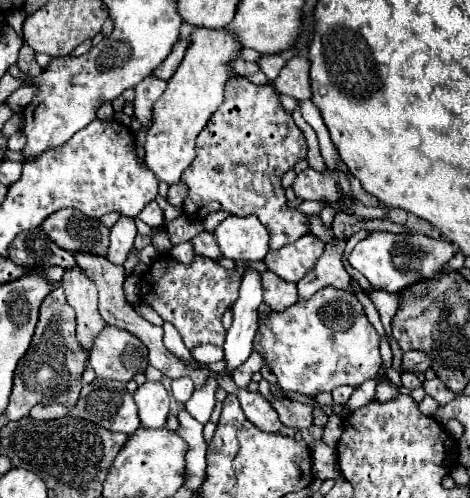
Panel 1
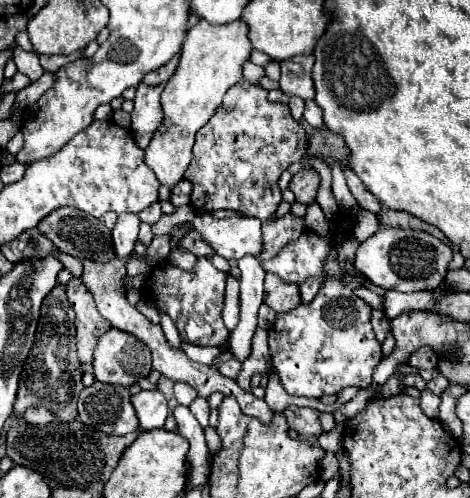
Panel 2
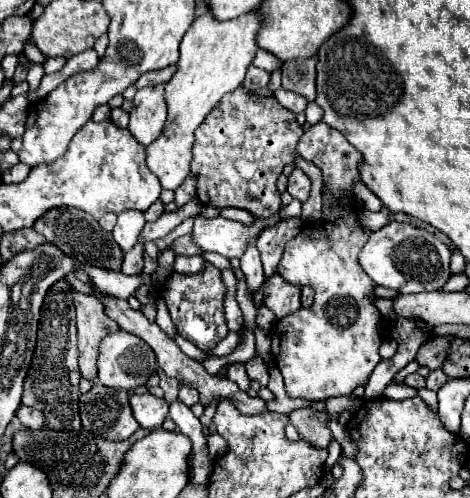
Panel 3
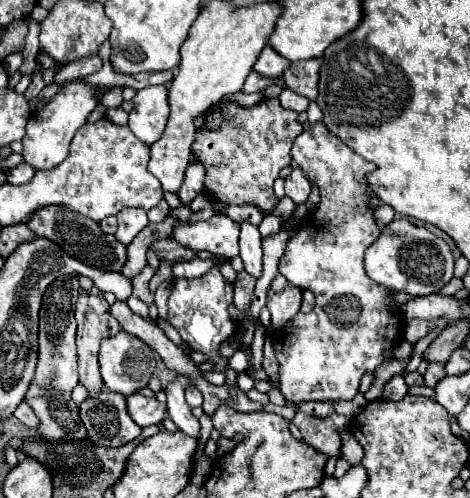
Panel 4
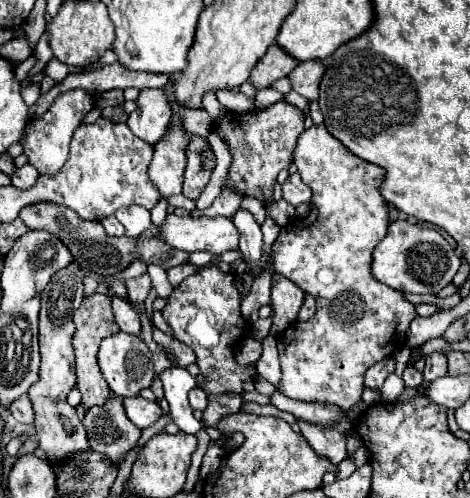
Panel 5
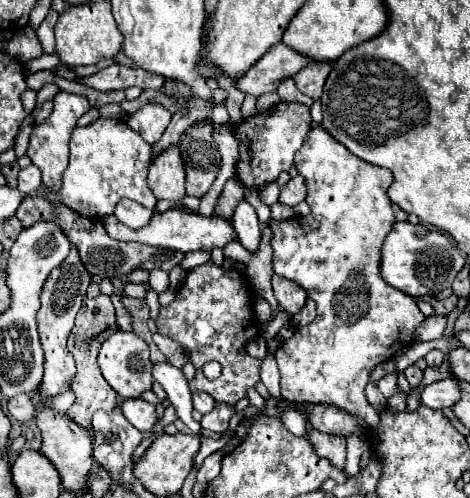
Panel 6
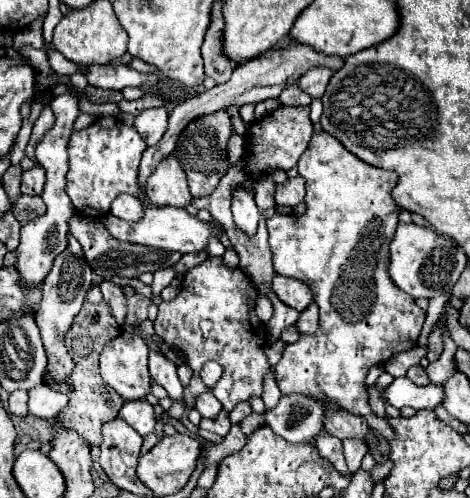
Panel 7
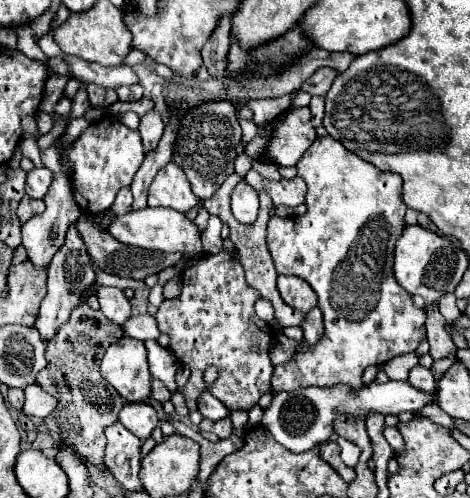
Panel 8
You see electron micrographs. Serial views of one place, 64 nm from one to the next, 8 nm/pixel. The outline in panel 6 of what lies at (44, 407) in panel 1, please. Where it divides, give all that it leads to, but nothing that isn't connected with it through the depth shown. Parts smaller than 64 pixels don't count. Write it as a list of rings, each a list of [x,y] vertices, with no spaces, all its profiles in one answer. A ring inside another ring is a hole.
[[[20,394],[20,396],[14,396],[12,400],[8,400],[8,410],[10,410],[12,418],[16,418],[18,422],[24,422],[24,424],[34,418],[34,406],[32,406],[28,394]]]

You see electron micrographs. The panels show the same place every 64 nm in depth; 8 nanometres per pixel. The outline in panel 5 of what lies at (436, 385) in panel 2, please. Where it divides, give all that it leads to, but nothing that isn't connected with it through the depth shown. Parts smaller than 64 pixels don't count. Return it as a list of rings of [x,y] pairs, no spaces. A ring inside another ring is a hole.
[[[434,352],[426,358],[426,368],[424,368],[424,380],[426,382],[434,382],[436,378],[446,374],[446,356],[442,356],[440,352]]]

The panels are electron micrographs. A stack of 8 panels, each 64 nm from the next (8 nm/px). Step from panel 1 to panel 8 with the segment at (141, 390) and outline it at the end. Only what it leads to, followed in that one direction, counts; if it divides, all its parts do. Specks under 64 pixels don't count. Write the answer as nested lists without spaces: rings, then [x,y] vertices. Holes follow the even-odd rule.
[[[136,402],[136,404],[126,404],[120,410],[120,422],[140,440],[146,440],[152,434],[152,430],[158,426],[158,416],[150,404]]]

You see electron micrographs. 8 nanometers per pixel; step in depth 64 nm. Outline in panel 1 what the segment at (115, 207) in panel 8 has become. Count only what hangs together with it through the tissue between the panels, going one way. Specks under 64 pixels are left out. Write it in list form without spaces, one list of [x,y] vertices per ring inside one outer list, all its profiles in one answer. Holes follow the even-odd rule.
[[[122,216],[112,228],[110,228],[110,246],[106,252],[106,258],[112,264],[124,264],[132,246],[134,246],[136,226],[134,220],[128,216]]]

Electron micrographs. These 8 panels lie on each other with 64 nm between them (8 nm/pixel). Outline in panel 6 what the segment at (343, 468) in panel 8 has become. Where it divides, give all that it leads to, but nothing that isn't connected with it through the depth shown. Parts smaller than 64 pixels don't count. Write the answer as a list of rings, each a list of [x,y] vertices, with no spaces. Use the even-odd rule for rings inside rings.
[[[310,428],[306,432],[306,438],[312,442],[312,446],[314,446],[318,456],[328,458],[340,470],[344,468],[344,462],[346,462],[346,438],[344,436],[324,434],[320,430]]]

